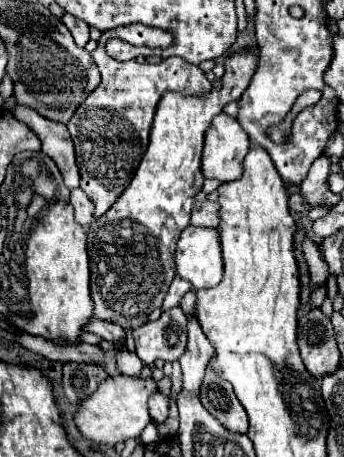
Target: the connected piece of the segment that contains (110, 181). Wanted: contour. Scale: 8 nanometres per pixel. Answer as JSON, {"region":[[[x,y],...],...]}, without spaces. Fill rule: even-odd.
{"region":[[[105,31],[97,41],[97,49],[91,53],[103,77],[101,85],[81,103],[67,123],[81,171],[81,189],[93,201],[95,217],[101,217],[129,187],[143,151],[147,149],[151,119],[163,93],[175,91],[181,95],[207,95],[211,91],[211,83],[205,79],[205,73],[191,63],[179,57],[167,57],[159,65],[137,61],[121,63],[105,53],[103,45],[107,39],[109,35]]]}

